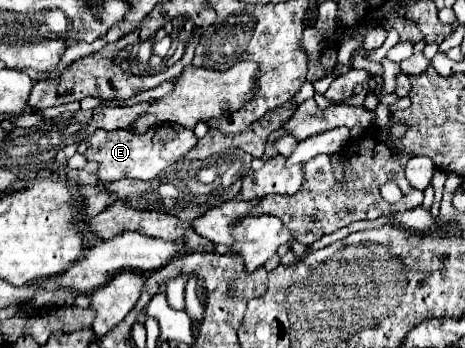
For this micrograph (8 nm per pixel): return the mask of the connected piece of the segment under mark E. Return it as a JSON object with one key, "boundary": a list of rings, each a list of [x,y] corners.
{"boundary":[[[158,124],[158,128],[150,128],[146,134],[136,134],[132,128],[114,132],[98,130],[78,144],[78,152],[84,154],[88,160],[96,160],[100,164],[98,178],[102,182],[114,182],[120,178],[152,180],[168,166],[182,160],[196,142],[198,140],[194,132],[188,128],[182,128],[178,124]]]}

